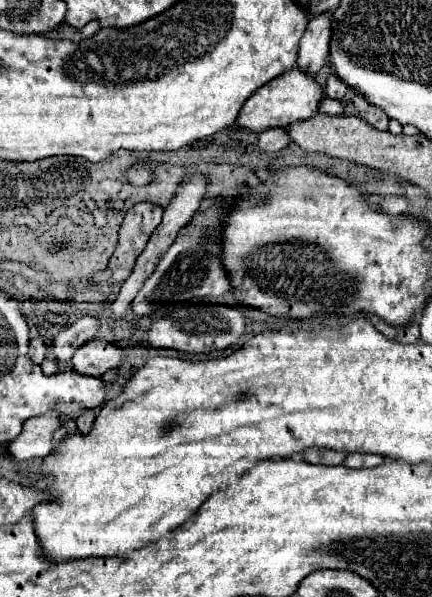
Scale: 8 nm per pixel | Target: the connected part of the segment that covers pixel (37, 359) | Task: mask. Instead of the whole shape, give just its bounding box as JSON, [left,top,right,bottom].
[31,337,47,363]

